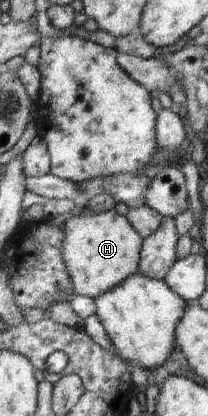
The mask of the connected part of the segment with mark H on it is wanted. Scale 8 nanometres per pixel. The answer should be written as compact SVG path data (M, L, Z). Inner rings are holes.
M75 209L62 225L65 238L61 258L73 283L73 293L93 300L139 273L139 257L143 239L115 209L95 214Z

